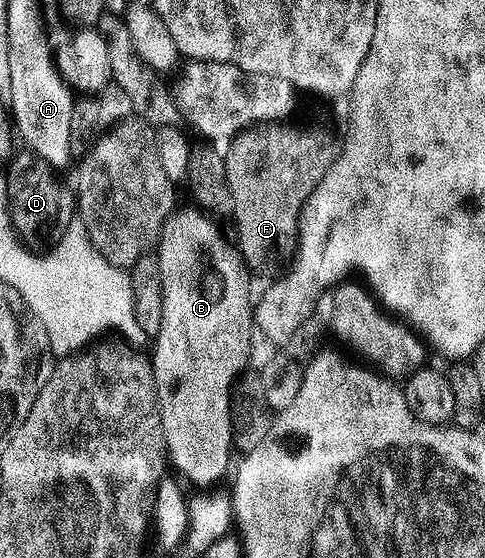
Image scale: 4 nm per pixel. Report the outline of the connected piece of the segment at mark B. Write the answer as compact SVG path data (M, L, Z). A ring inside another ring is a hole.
M175 208L158 236L156 256L162 280L164 319L160 319L160 331L152 341L152 364L169 464L173 468L175 465L190 481L212 481L224 469L231 468L234 428L230 422L230 390L249 366L246 364L250 361L250 344L256 338L256 326L252 297L250 301L252 273L246 268L242 253L231 238L229 241L222 234L210 213L193 208Z

